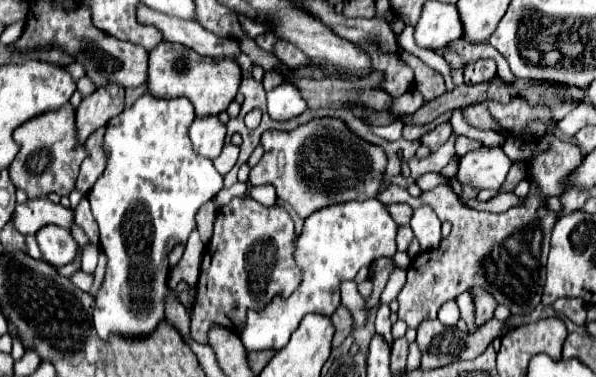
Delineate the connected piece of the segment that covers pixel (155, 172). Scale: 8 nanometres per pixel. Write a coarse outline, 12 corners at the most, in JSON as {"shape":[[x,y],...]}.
{"shape":[[188,98],[106,126],[94,330],[166,320],[168,254],[222,190]]}

